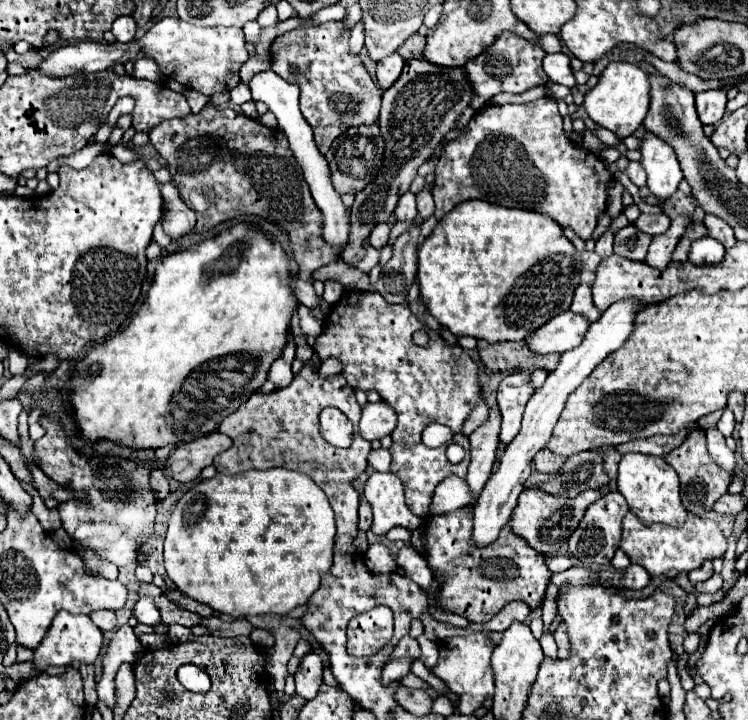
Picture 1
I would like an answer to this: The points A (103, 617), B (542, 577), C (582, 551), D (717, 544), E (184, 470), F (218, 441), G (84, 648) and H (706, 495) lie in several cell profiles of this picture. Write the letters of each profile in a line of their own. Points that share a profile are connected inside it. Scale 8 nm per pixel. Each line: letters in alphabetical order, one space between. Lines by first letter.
A
B
C
D
E F
G
H

